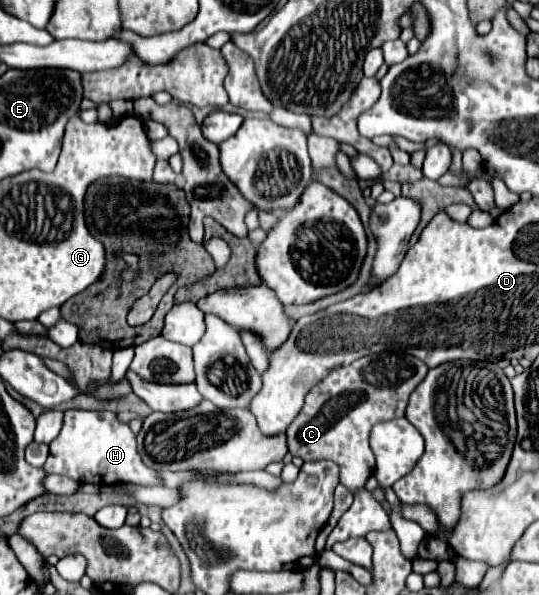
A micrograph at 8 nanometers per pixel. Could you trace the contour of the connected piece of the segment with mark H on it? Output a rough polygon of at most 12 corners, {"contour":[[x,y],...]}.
{"contour":[[66,410],[48,474],[160,486],[114,412]]}

